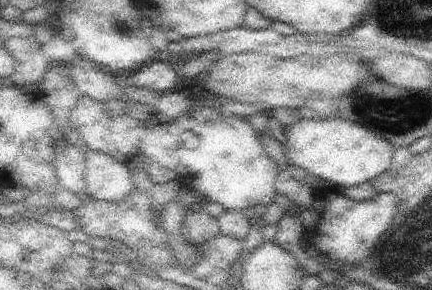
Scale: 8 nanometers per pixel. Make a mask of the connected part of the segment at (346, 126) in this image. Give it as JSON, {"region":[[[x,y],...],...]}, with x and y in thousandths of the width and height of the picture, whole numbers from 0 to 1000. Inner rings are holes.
{"region":[[[789,400],[736,414],[697,407],[667,434],[660,472],[650,500],[667,562],[766,628],[775,648],[870,617],[905,576],[914,517],[891,476]]]}

